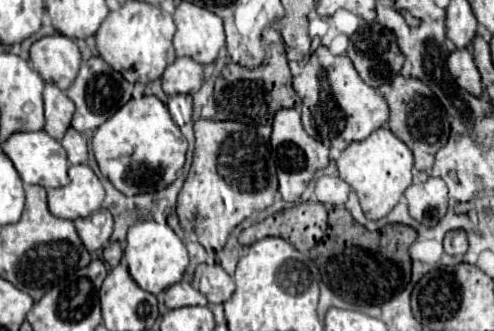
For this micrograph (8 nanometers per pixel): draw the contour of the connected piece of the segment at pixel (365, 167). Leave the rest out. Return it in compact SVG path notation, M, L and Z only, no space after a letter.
M379 128L363 142L351 142L337 160L339 176L357 192L367 220L385 218L413 180L413 152L389 130Z

